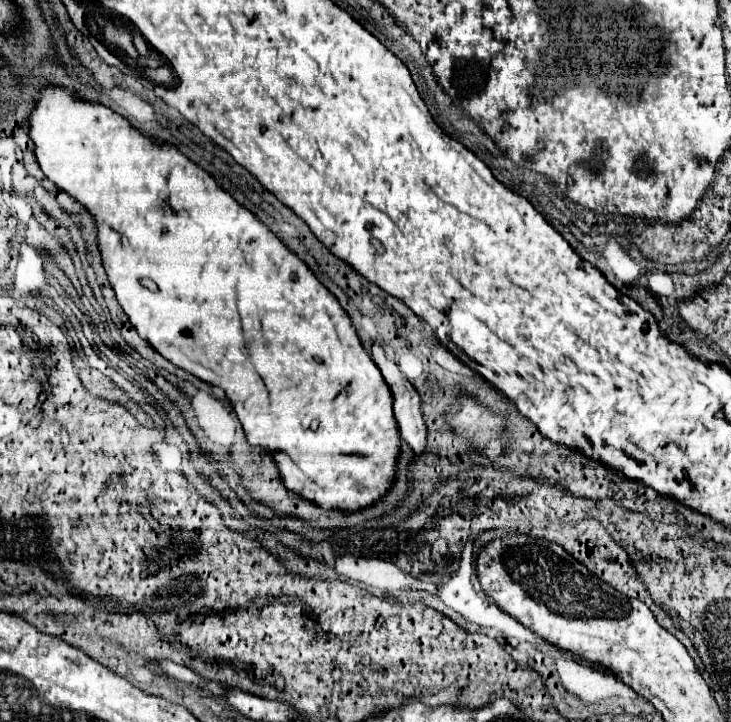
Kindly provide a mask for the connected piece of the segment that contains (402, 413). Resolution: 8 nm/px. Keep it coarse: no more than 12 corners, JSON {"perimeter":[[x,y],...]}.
{"perimeter":[[382,340],[370,354],[394,392],[402,440],[424,454],[428,430],[418,390],[388,360]]}

